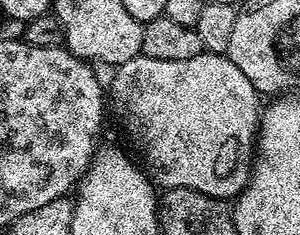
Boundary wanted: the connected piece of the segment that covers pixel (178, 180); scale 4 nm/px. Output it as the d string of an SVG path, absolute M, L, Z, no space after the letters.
M201 52L193 55L193 59L149 59L142 55L129 59L125 63L115 66L113 85L109 90L109 105L115 108L123 129L132 137L131 145L143 156L142 164L149 170L150 176L154 178L164 190L168 189L192 189L201 191L201 195L210 197L222 197L234 199L243 192L244 187L251 181L251 170L257 152L257 138L259 136L259 119L261 116L261 94L259 90L249 83L249 79L226 55L221 53Z

